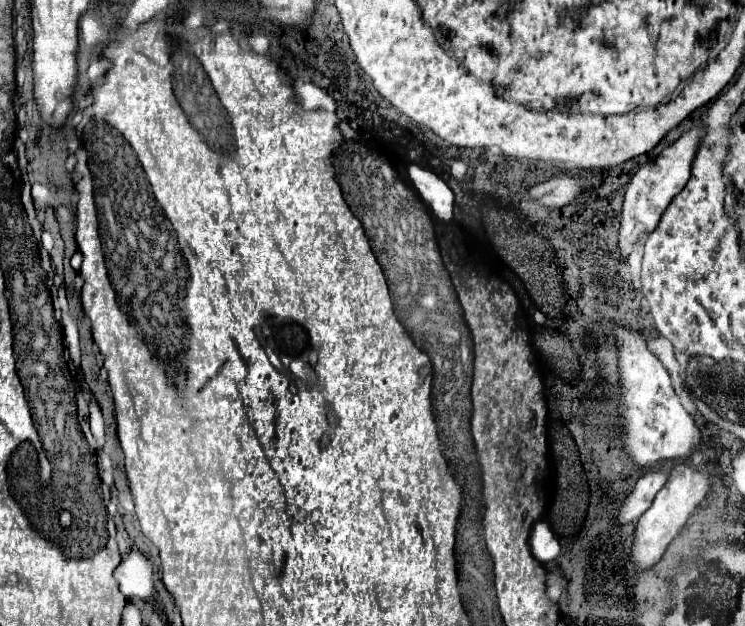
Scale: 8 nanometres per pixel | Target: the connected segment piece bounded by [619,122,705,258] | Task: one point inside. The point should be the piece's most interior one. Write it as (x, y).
(648, 194)

